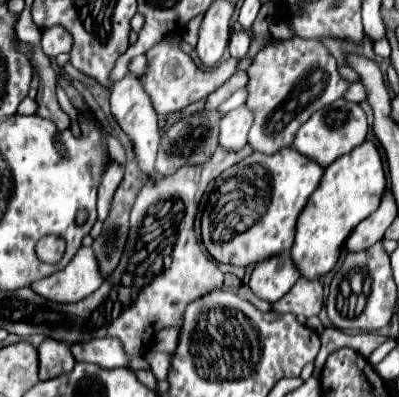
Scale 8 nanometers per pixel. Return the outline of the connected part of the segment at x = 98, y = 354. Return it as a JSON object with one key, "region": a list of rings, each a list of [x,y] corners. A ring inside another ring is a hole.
{"region":[[[95,338],[93,342],[71,346],[71,354],[77,362],[91,362],[105,370],[127,368],[131,372],[151,370],[145,356],[131,356],[123,350],[121,340],[117,338]]]}

